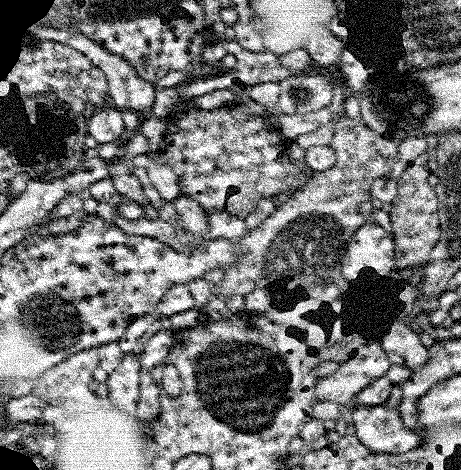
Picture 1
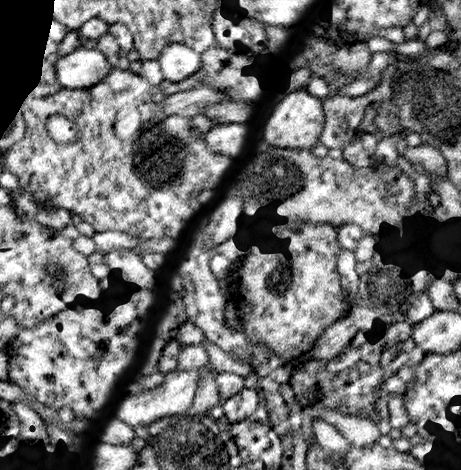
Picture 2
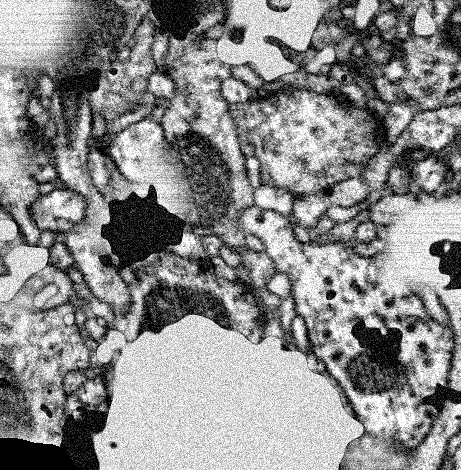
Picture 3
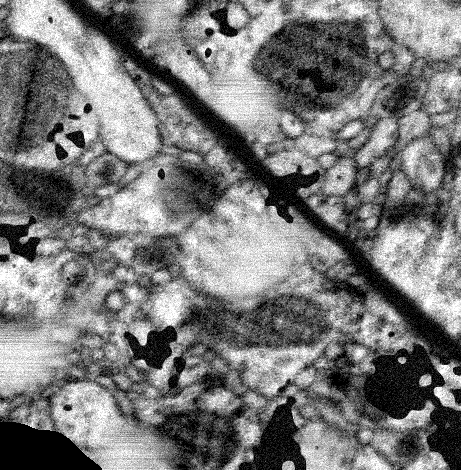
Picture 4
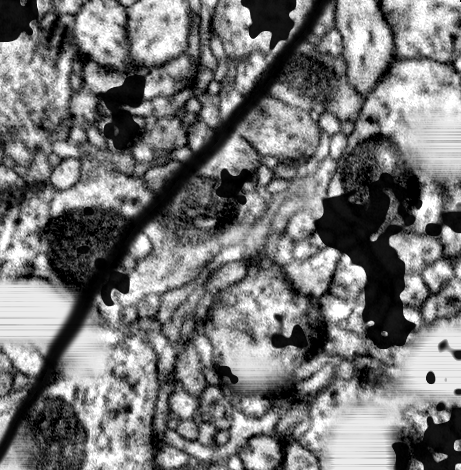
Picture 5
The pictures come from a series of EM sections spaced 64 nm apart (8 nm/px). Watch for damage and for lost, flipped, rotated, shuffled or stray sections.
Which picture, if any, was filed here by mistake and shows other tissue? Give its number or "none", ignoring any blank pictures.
4

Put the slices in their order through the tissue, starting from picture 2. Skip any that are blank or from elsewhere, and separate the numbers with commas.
2, 3, 1, 5

